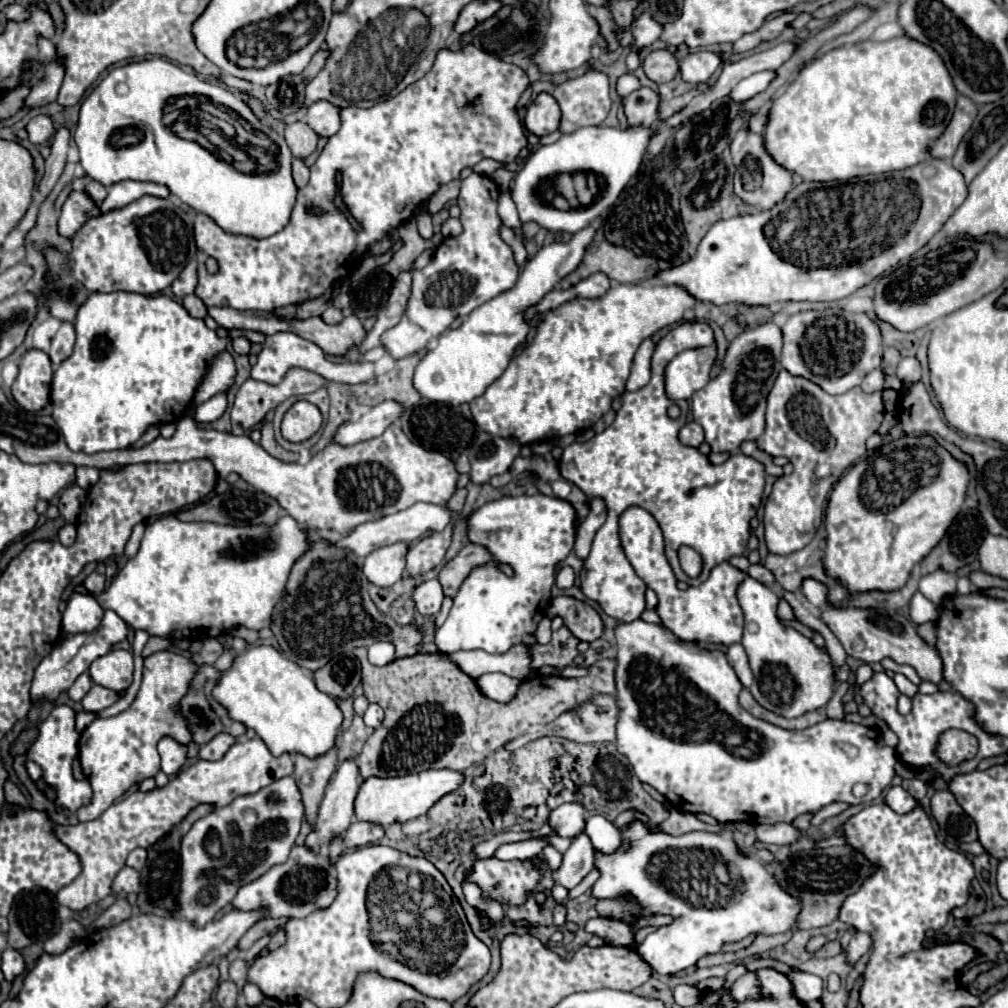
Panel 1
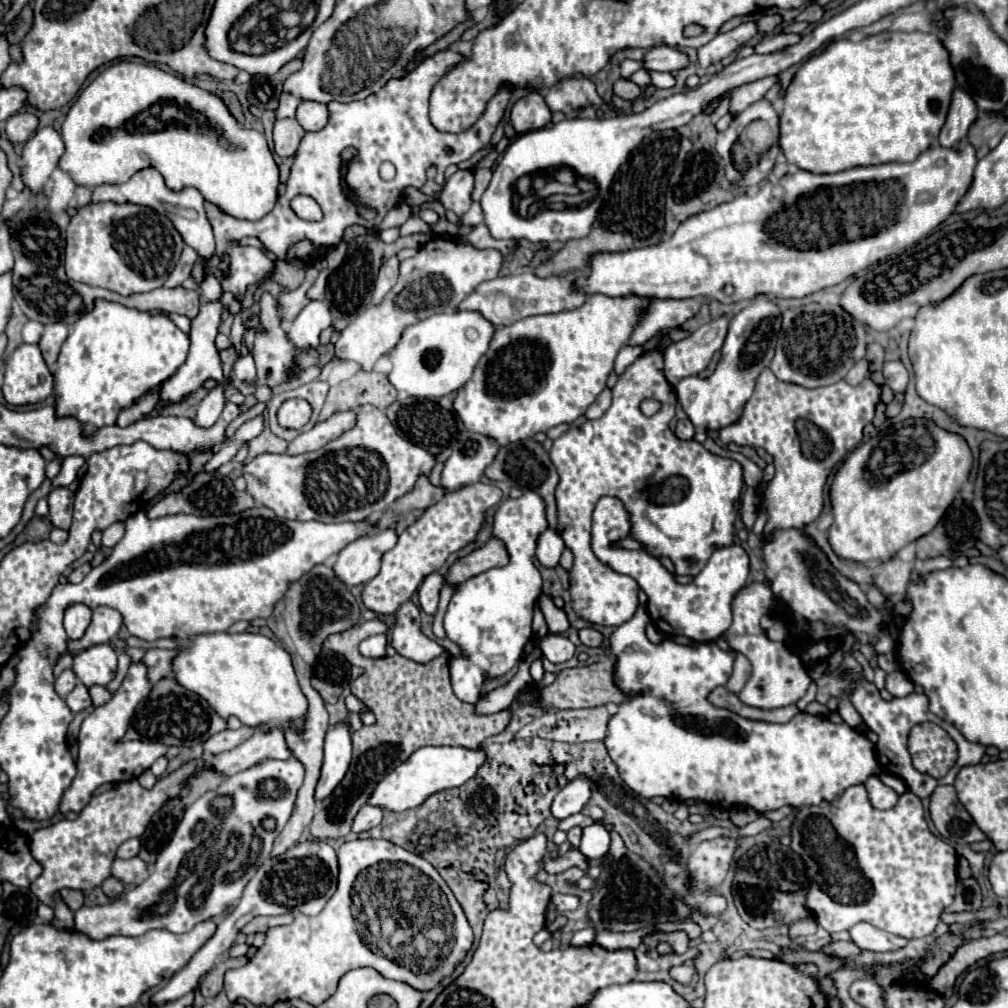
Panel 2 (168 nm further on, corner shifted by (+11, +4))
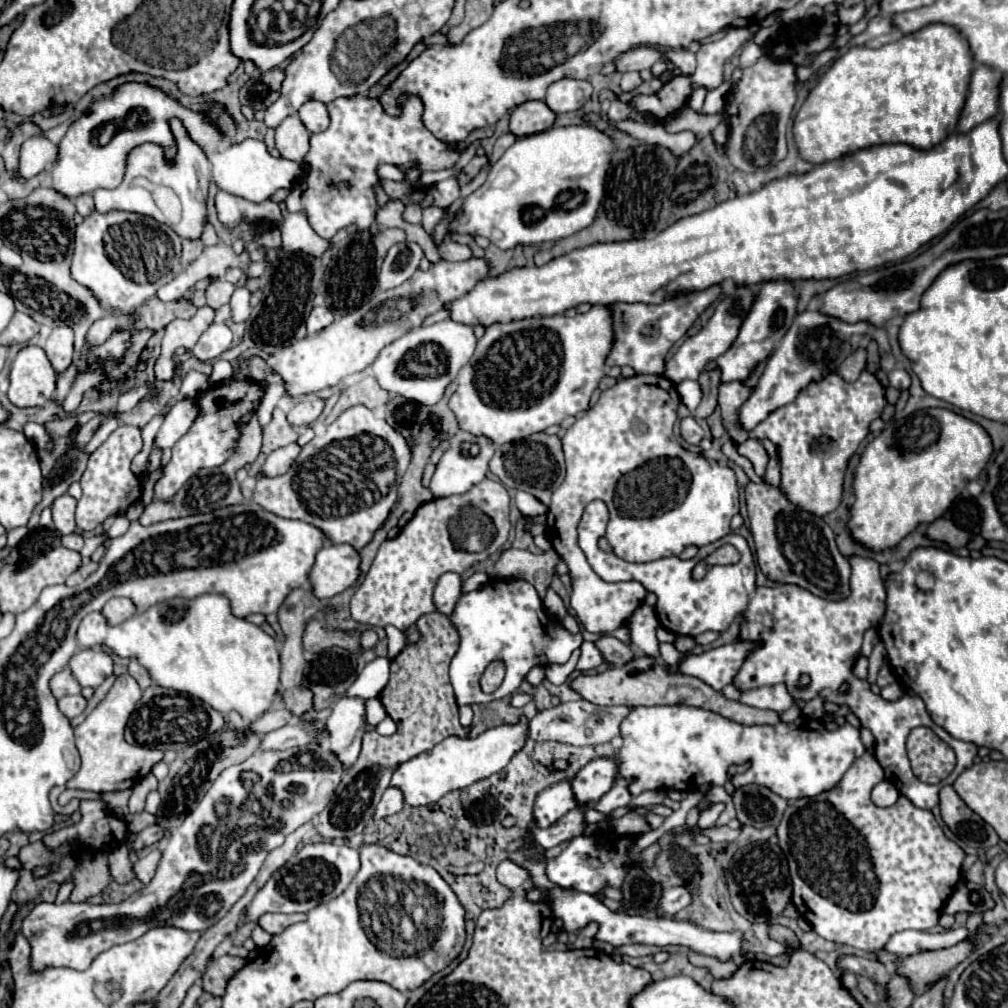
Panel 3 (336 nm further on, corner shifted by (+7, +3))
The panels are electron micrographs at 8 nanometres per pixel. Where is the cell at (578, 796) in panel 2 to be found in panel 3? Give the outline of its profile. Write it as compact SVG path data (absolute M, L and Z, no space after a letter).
M597 757L589 761L573 779L573 793L579 805L587 801L599 801L615 783L619 763L611 757Z

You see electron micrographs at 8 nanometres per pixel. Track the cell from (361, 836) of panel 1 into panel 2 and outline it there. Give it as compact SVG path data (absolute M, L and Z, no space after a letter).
M363 806L361 810L359 810L359 814L355 816L355 820L353 820L353 832L355 834L359 834L359 832L367 832L367 830L371 830L373 826L379 826L381 824L381 818L383 818L383 810L381 808L377 808L377 806Z

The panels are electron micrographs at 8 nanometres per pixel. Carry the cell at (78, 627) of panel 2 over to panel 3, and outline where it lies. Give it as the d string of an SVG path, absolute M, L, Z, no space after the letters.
M205 593L195 599L171 599L159 605L153 605L145 613L137 613L119 625L109 625L101 613L89 613L83 617L77 639L81 647L105 645L113 649L113 655L123 659L137 659L147 671L149 677L163 687L175 689L179 693L189 693L211 705L219 713L239 711L245 721L255 721L261 717L275 701L279 689L279 651L273 637L269 637L261 627L235 617L227 597L219 593Z

